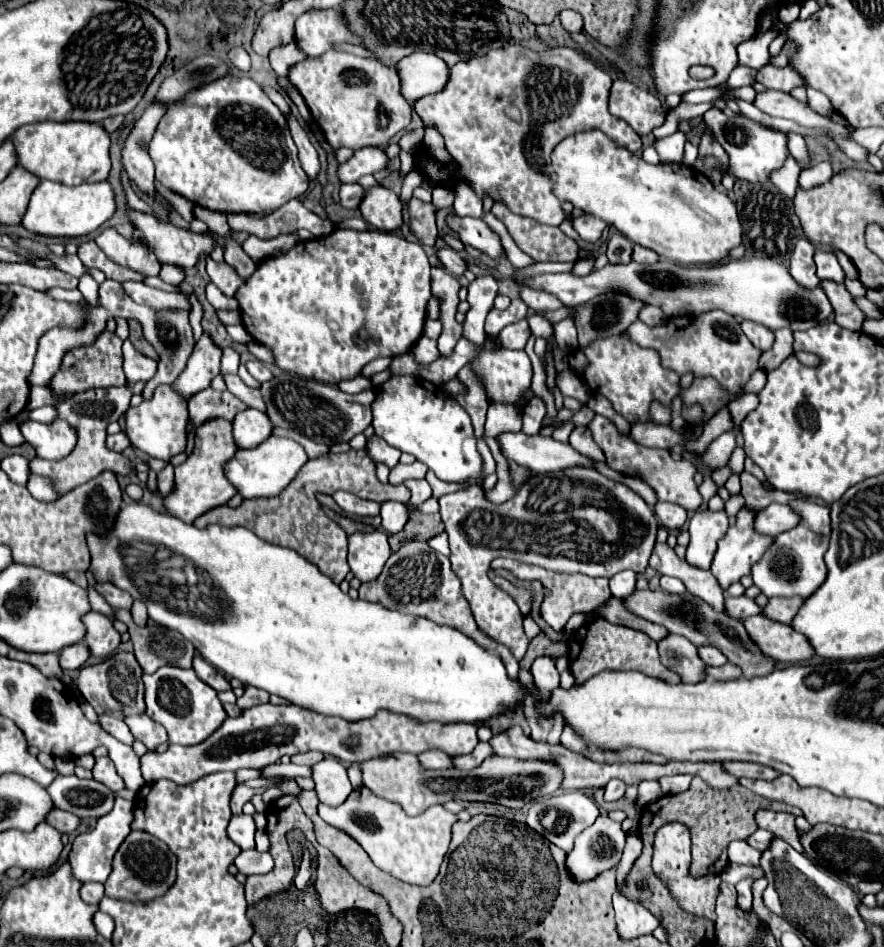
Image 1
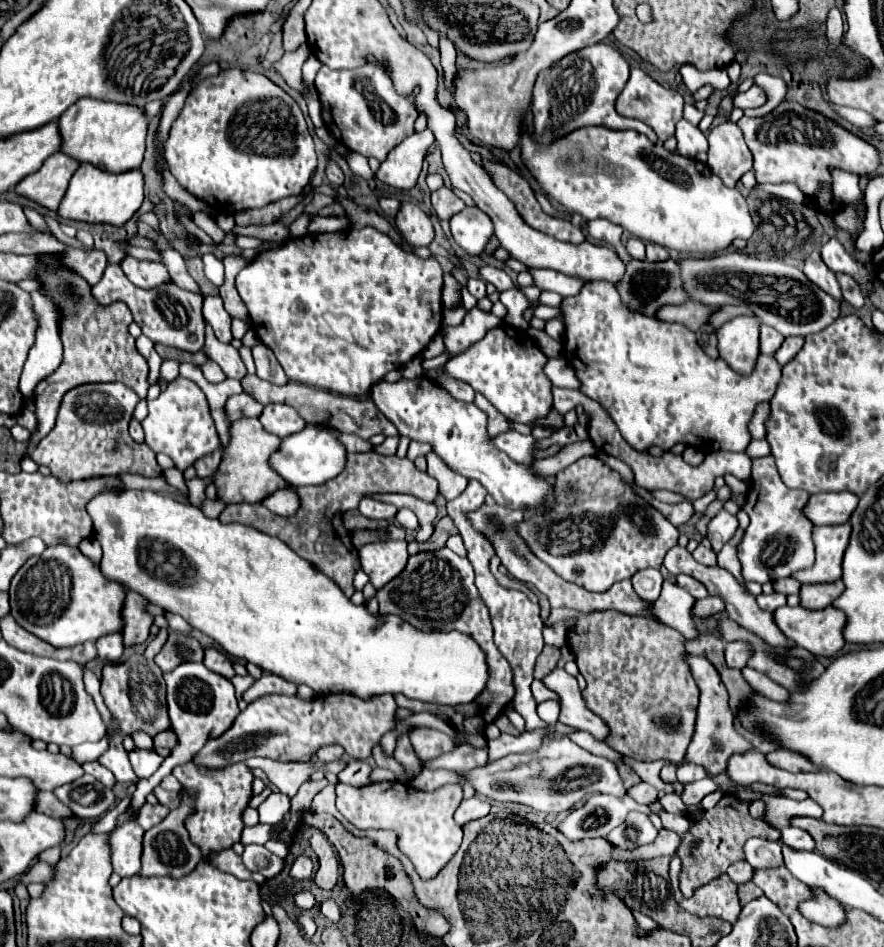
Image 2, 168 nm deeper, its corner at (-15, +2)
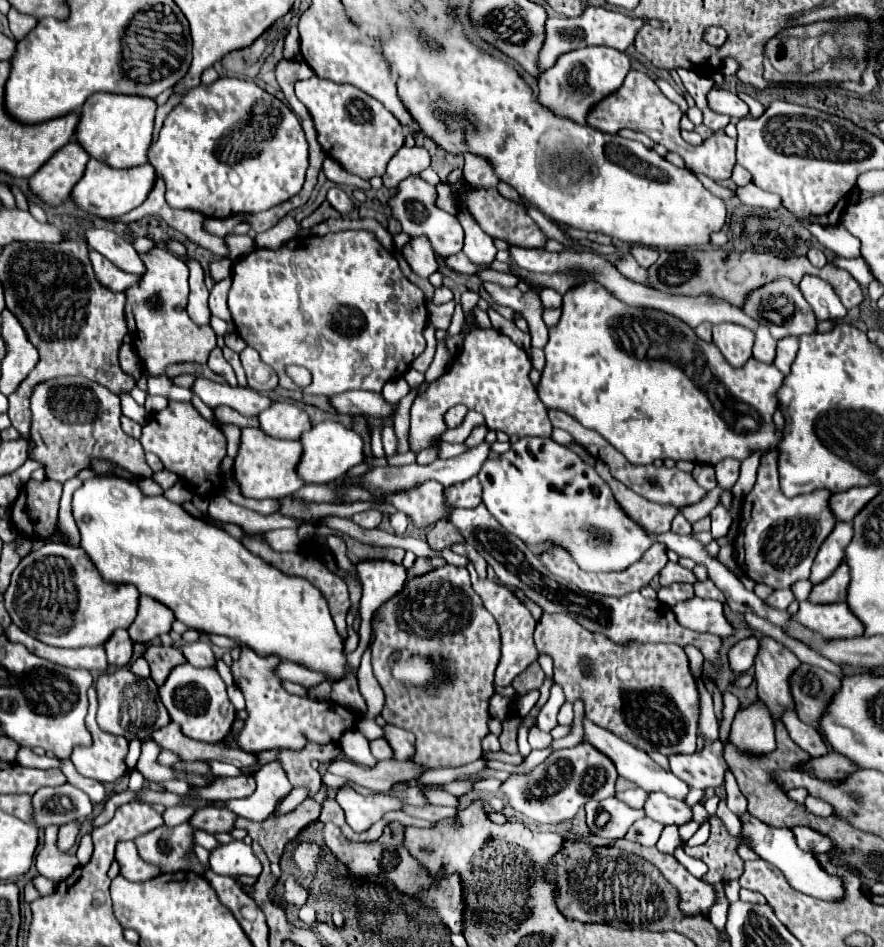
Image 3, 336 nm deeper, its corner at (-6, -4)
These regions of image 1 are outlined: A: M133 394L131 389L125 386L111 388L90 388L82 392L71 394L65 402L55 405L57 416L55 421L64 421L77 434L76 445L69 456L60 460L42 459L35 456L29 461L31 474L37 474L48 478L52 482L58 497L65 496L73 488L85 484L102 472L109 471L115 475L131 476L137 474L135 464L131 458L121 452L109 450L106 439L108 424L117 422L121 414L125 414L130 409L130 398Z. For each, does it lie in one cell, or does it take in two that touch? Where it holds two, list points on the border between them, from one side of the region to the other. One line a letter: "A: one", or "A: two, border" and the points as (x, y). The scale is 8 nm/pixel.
A: one

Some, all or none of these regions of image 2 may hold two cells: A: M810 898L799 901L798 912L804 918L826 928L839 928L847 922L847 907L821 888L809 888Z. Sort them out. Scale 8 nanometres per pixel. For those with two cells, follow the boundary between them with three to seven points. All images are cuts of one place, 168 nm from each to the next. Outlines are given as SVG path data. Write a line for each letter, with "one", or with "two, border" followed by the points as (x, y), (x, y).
A: one

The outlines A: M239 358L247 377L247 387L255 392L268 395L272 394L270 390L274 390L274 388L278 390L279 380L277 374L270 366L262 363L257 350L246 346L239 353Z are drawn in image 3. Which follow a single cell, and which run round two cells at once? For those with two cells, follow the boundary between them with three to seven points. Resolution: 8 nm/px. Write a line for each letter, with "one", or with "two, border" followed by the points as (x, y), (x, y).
A: one

